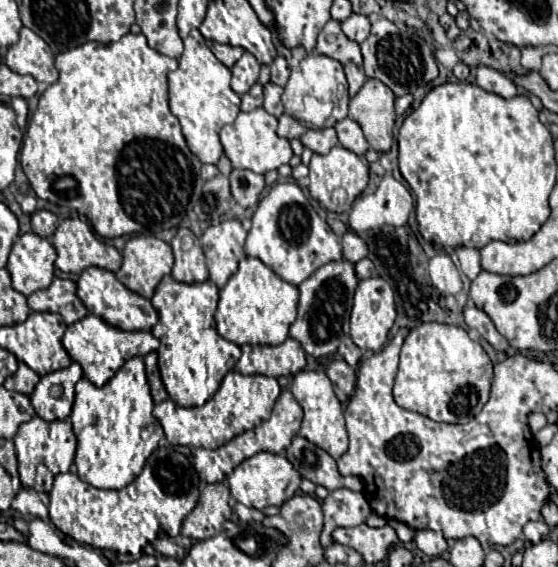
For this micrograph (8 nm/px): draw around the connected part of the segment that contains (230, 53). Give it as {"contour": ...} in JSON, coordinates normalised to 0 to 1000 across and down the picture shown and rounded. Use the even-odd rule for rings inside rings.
{"contour":[[[373,72],[373,83],[380,86],[380,93],[384,93],[405,118],[416,118],[416,115],[437,97],[437,86],[434,86],[434,83],[398,79],[398,76],[387,76],[387,72]]]}

